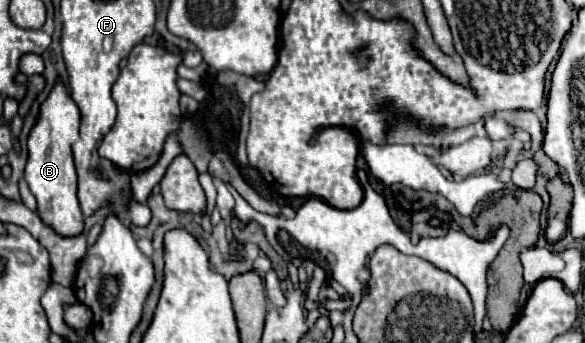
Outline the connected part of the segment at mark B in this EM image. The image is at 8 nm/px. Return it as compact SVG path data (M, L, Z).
M57 79L51 93L41 103L37 123L27 139L29 157L25 165L25 181L37 199L39 217L65 237L77 235L83 229L83 213L77 201L77 173L71 155L71 145L79 137L79 121L79 109L71 99L67 85Z

